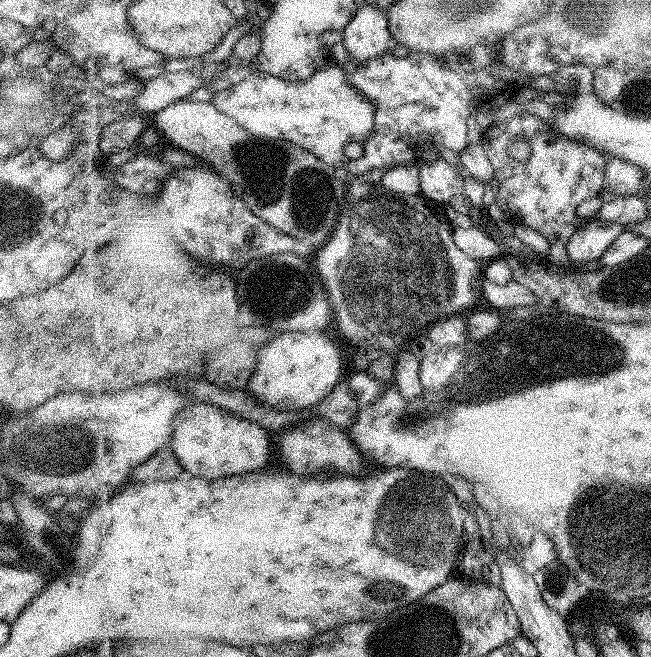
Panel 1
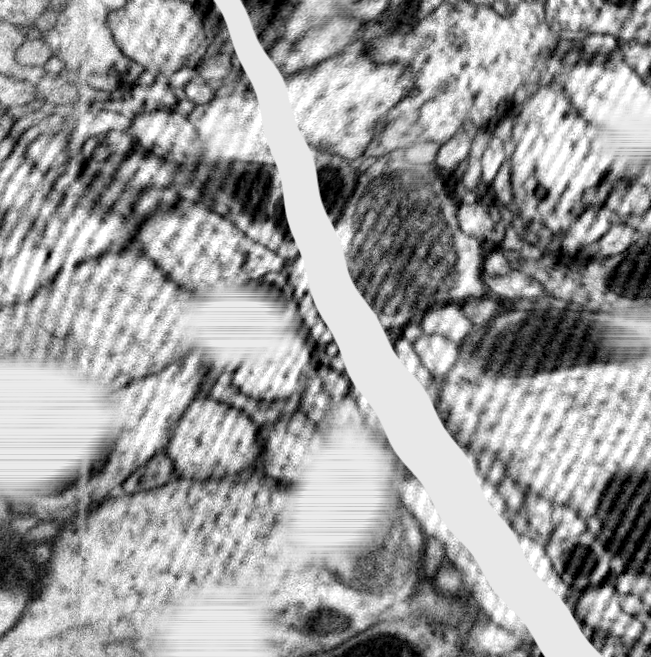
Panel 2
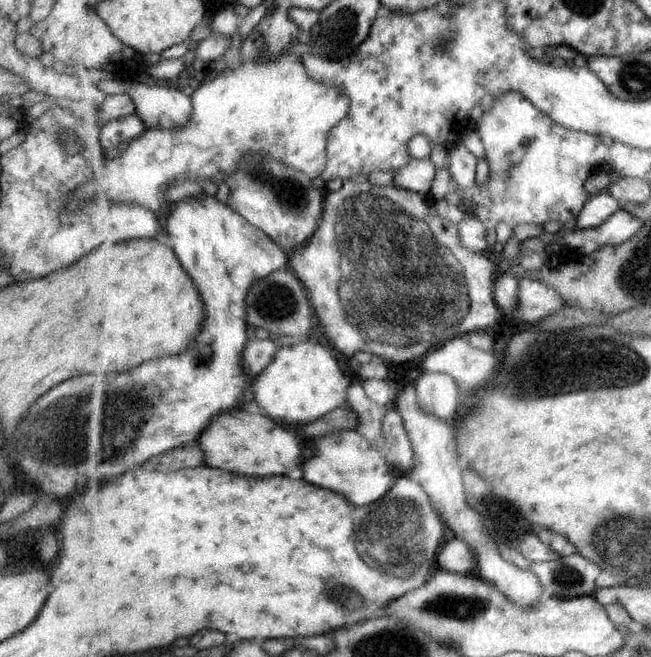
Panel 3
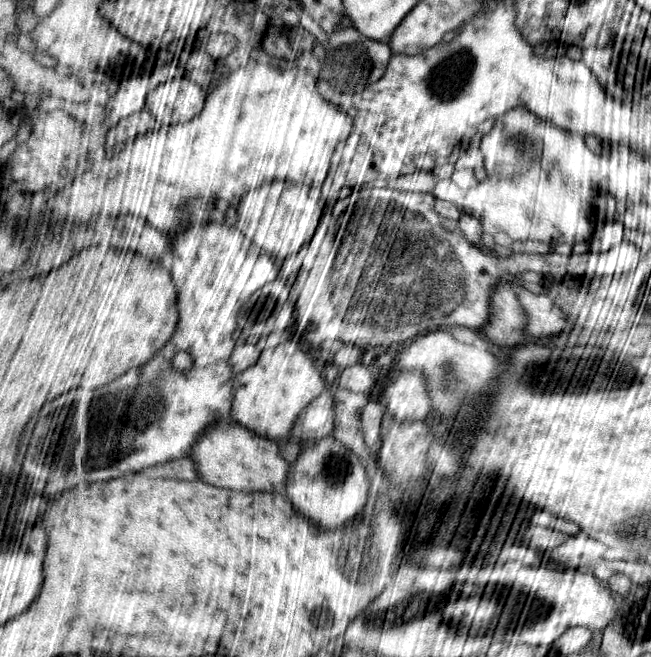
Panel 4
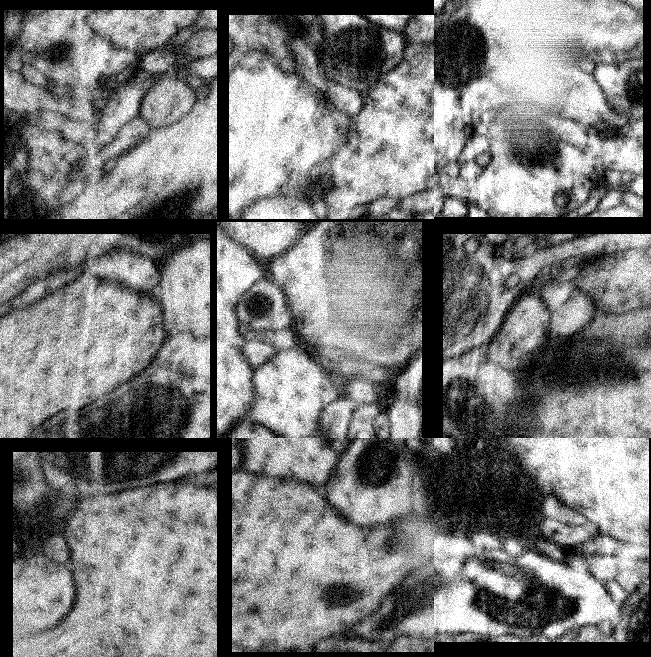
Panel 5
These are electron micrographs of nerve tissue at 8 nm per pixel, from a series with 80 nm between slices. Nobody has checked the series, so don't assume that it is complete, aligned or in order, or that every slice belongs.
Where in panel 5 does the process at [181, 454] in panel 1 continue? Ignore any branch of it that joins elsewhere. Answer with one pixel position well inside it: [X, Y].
[279, 446]

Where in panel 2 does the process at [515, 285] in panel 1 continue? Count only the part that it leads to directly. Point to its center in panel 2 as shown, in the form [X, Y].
[519, 285]

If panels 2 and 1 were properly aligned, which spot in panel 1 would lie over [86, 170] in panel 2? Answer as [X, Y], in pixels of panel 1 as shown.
[104, 163]

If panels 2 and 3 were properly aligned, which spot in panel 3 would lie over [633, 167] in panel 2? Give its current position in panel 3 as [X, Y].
[621, 159]

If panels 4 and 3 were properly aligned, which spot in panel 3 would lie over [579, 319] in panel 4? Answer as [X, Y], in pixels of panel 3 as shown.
[581, 300]

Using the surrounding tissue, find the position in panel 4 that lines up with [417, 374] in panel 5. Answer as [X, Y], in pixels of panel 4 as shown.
[424, 359]

